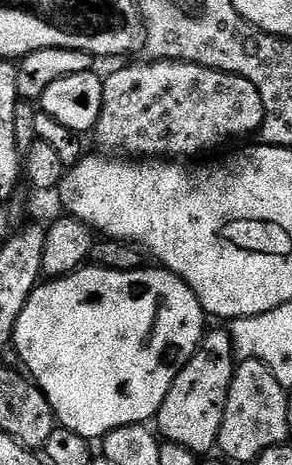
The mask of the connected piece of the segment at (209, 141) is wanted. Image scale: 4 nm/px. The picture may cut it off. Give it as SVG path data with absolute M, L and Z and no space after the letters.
M160 59L158 61L142 61L131 63L128 67L119 67L111 76L103 79L103 105L101 117L97 121L93 138L100 143L102 150L107 153L126 153L131 157L199 157L202 151L223 143L226 139L235 139L238 135L258 132L263 125L263 118L267 115L267 106L263 104L263 95L249 81L240 75L232 75L230 71L218 71L212 67L203 67L200 63L184 63L182 59Z

